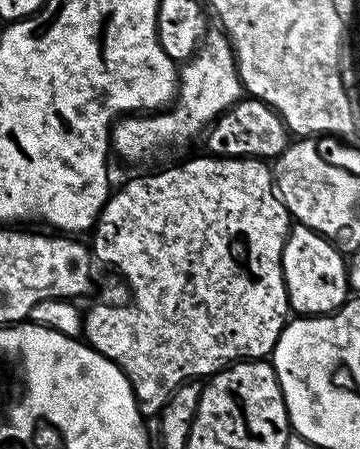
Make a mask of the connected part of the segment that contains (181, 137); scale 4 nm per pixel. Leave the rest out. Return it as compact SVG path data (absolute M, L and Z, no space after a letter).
M207 35L197 52L181 65L176 103L173 107L153 114L130 114L113 125L113 143L126 144L128 159L150 160L153 156L160 155L165 148L188 143L198 131L201 133L223 112L243 99L244 89L242 78L238 75L234 49L225 35L217 35Z

